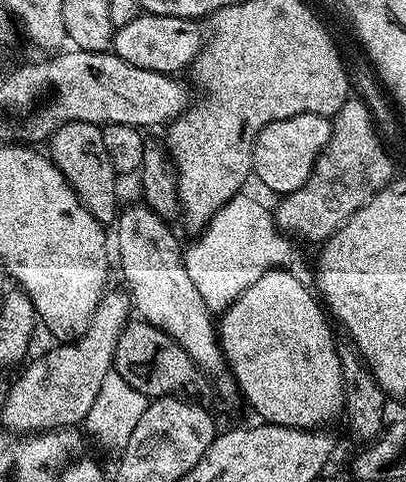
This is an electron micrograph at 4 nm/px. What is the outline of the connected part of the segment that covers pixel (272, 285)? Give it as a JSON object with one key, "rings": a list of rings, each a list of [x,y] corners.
{"rings":[[[278,268],[265,274],[224,310],[219,318],[221,350],[225,353],[230,373],[237,381],[240,397],[249,401],[250,408],[261,417],[258,419],[274,426],[316,430],[328,427],[325,425],[337,413],[342,413],[345,389],[341,361],[337,355],[337,342],[333,338],[334,327],[322,303],[315,297],[314,291],[309,291],[291,271],[289,268]]]}

